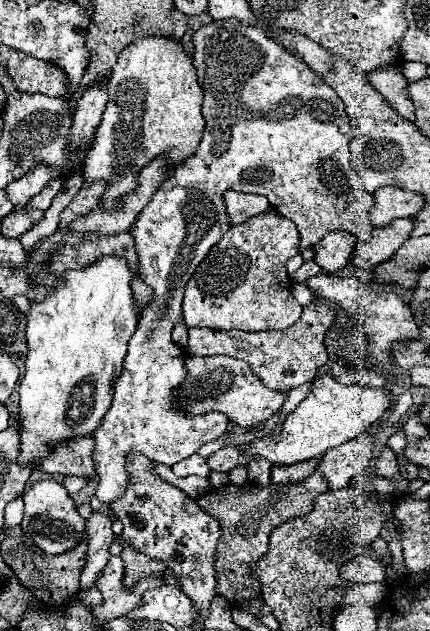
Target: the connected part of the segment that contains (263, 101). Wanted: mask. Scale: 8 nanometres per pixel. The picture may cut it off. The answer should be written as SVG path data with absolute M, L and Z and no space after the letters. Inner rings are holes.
M236 20L210 22L196 30L194 66L198 70L198 82L204 90L202 114L206 118L206 128L202 142L198 150L182 162L182 166L176 166L172 176L168 176L168 182L160 186L160 190L152 196L152 202L148 202L148 206L140 212L134 230L130 230L136 242L140 280L154 292L148 306L140 314L134 336L128 342L122 374L114 380L114 402L100 426L90 434L94 438L92 462L96 474L100 476L96 498L102 502L114 502L124 494L130 482L126 472L126 456L130 452L138 452L150 460L172 466L172 472L178 478L210 476L206 460L194 452L202 444L222 436L230 420L222 412L190 416L180 408L176 390L186 380L186 354L172 342L172 328L182 320L182 298L190 276L206 258L210 248L224 236L224 190L234 188L236 192L266 196L282 216L296 224L304 248L314 246L330 230L352 232L358 242L366 242L372 234L368 210L372 208L374 198L370 192L366 194L366 190L356 190L352 186L352 176L356 176L350 166L350 142L354 138L354 128L344 110L344 102L334 88L322 82L322 78L308 64L304 64L304 60L270 40L260 28L244 26Z

